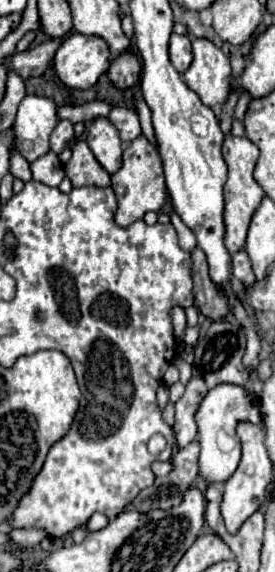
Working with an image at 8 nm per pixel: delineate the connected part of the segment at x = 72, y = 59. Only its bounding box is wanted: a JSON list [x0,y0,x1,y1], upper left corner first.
[55,34,109,90]

